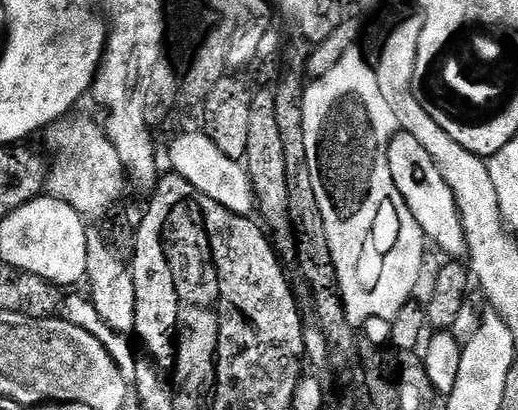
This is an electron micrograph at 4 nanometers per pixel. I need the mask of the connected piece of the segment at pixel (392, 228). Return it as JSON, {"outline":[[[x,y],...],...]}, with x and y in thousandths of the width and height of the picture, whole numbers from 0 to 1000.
{"outline":[[[680,117],[674,127],[666,127],[666,137],[658,137],[658,146],[651,146],[651,156],[643,166],[622,173],[620,185],[610,190],[616,193],[602,210],[598,202],[585,224],[589,373],[597,378],[597,422],[604,429],[604,461],[612,476],[612,500],[620,507],[620,537],[627,537],[627,576],[635,576],[635,615],[643,615],[643,644],[651,654],[654,710],[662,724],[670,778],[678,795],[693,800],[716,776],[763,776],[766,761],[774,761],[774,751],[784,737],[795,734],[797,693],[805,693],[805,663],[813,663],[813,644],[817,641],[820,583],[813,546],[805,546],[805,537],[797,537],[797,517],[790,517],[790,498],[782,498],[774,468],[766,468],[766,449],[759,449],[759,420],[751,420],[747,373],[759,332],[770,317],[770,295],[766,283],[759,283],[755,241],[743,234],[743,224],[736,224],[726,163],[718,154],[714,161],[701,144],[701,132],[693,117]]]}

